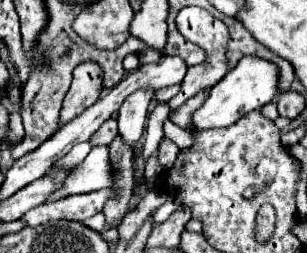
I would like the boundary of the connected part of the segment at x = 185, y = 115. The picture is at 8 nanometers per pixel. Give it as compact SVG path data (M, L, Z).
M201 91L195 99L189 99L183 107L179 107L179 111L175 111L175 115L171 115L171 121L179 127L191 127L191 115L197 107L201 107L205 97L207 97L207 91Z

